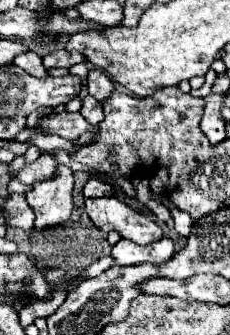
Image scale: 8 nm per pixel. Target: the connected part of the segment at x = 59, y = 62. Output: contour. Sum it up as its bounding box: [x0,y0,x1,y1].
[44,48,86,68]

